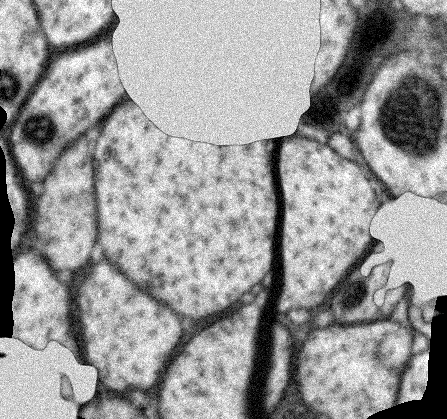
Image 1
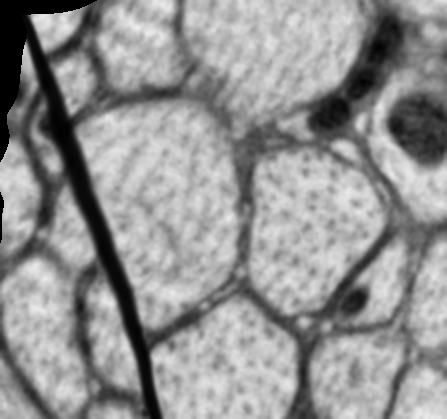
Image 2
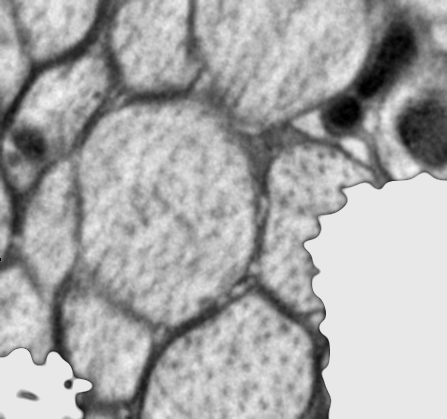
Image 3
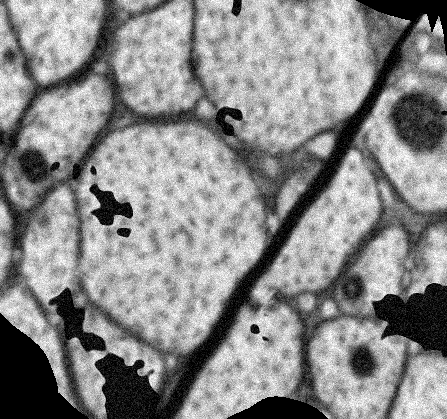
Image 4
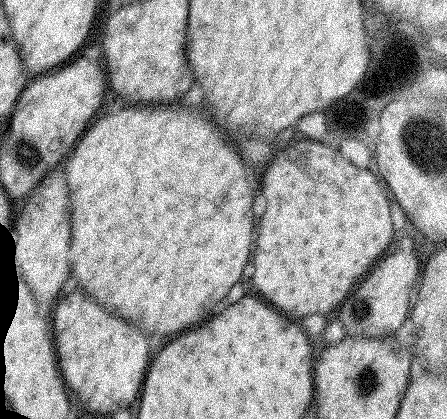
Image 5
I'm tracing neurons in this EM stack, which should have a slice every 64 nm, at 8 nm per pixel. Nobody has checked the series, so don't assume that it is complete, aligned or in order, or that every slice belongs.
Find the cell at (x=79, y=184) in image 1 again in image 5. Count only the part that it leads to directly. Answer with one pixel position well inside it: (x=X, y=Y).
(x=43, y=251)

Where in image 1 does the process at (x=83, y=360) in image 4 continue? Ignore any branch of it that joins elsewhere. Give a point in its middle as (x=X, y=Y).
(x=129, y=338)

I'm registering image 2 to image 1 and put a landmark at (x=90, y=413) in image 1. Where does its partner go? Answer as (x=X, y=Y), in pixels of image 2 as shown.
(x=94, y=408)

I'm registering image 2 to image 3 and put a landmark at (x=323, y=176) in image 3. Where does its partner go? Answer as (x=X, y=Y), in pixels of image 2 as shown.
(x=308, y=181)

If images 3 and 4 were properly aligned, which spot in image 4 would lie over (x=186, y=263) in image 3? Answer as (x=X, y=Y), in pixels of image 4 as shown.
(x=200, y=286)

